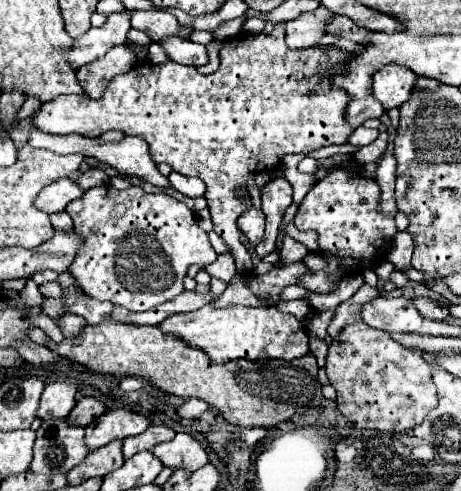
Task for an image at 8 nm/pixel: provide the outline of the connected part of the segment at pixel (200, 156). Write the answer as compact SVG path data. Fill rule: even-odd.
M284 21L276 23L270 35L266 33L240 33L222 45L220 67L214 75L202 77L196 67L178 65L166 61L154 65L148 61L138 63L132 71L116 75L100 99L88 95L60 95L50 103L42 103L40 111L34 115L34 125L48 133L78 133L86 137L100 137L104 131L118 129L126 135L142 137L150 145L150 155L156 163L168 163L174 171L182 175L200 177L206 183L206 201L212 215L214 231L230 247L236 269L242 277L252 275L252 259L240 241L240 229L236 219L252 207L252 199L240 193L248 191L248 177L256 175L260 169L268 171L282 163L284 155L292 153L312 153L328 145L344 145L354 133L354 127L346 119L346 107L352 97L332 83L328 75L330 69L344 69L352 57L350 51L332 45L318 45L308 49L290 49L286 45Z

